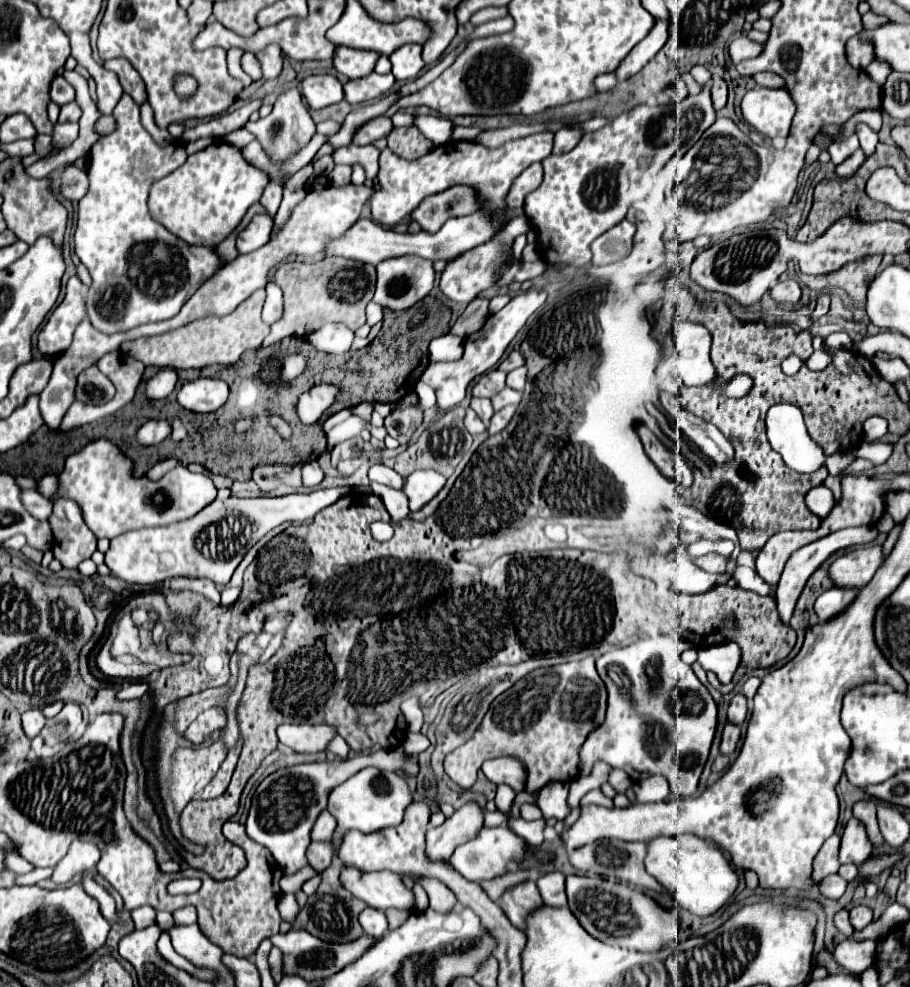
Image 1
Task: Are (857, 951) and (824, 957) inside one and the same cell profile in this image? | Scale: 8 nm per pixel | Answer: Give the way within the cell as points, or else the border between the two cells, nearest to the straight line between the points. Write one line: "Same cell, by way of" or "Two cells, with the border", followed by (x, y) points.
Two cells, with the border (831, 953), (831, 956), (834, 957), (836, 963), (842, 969), (845, 969), (848, 973)

